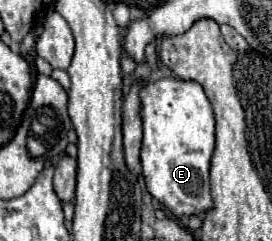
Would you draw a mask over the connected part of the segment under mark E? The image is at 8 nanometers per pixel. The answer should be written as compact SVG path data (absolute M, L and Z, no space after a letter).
M163 78L141 90L143 146L141 164L147 190L175 218L205 214L213 208L209 188L209 160L215 148L215 120L211 104L197 82Z

